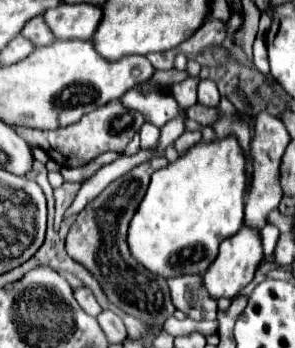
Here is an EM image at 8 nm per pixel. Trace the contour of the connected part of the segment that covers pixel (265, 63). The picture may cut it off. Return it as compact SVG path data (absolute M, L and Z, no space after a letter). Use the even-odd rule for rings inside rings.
M256 38L253 44L253 63L255 68L263 74L268 74L270 71L267 47L265 40Z

